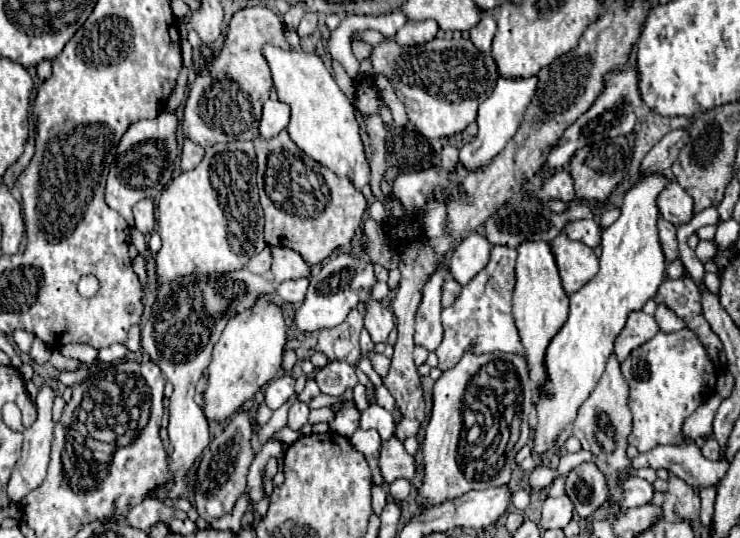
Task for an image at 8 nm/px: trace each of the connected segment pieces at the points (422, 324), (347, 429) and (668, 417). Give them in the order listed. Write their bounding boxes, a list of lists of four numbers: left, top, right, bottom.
[[415,270,443,352],[331,400,359,438],[621,328,721,452]]

